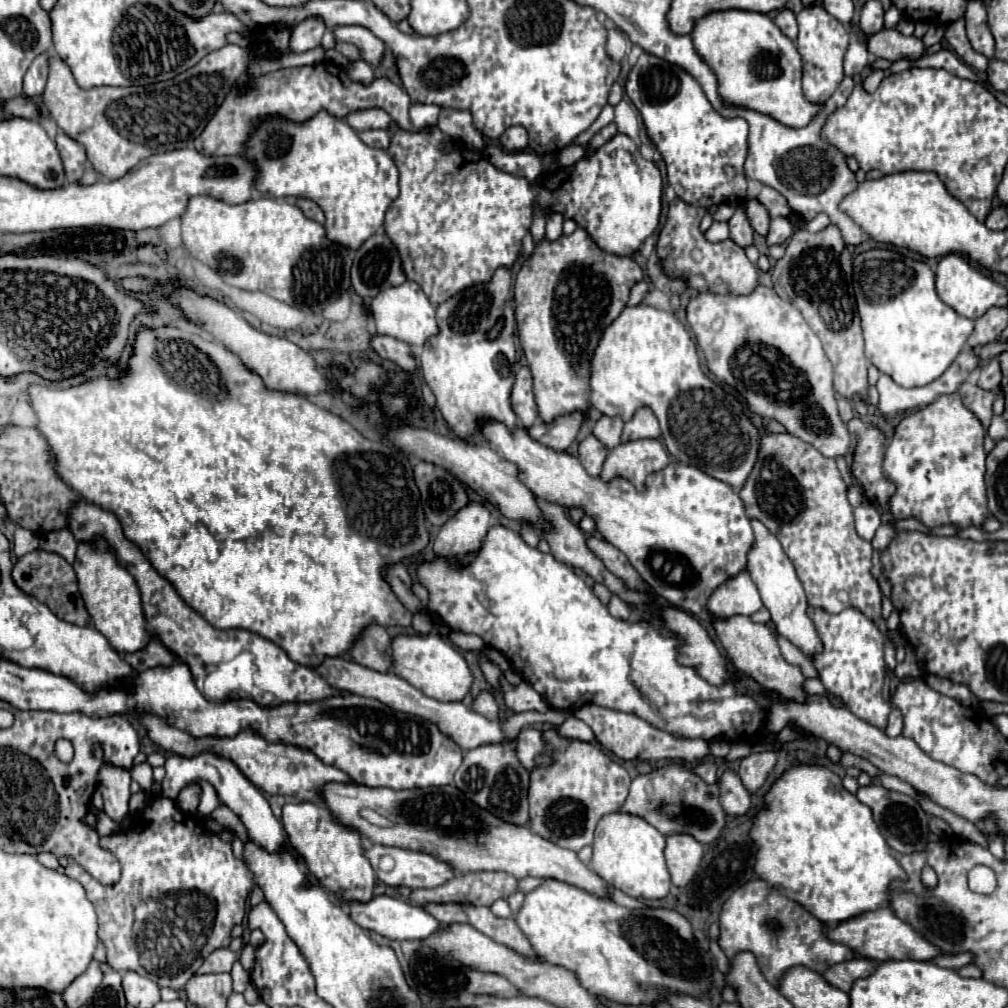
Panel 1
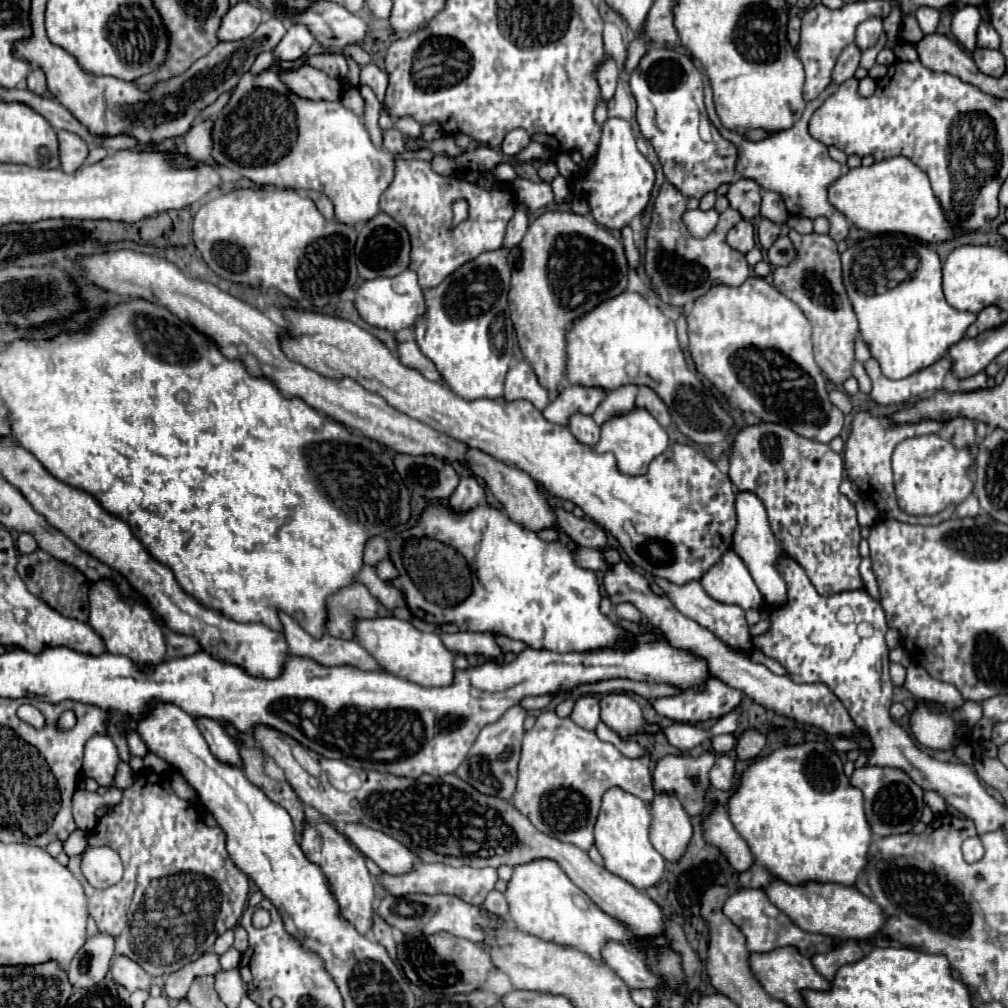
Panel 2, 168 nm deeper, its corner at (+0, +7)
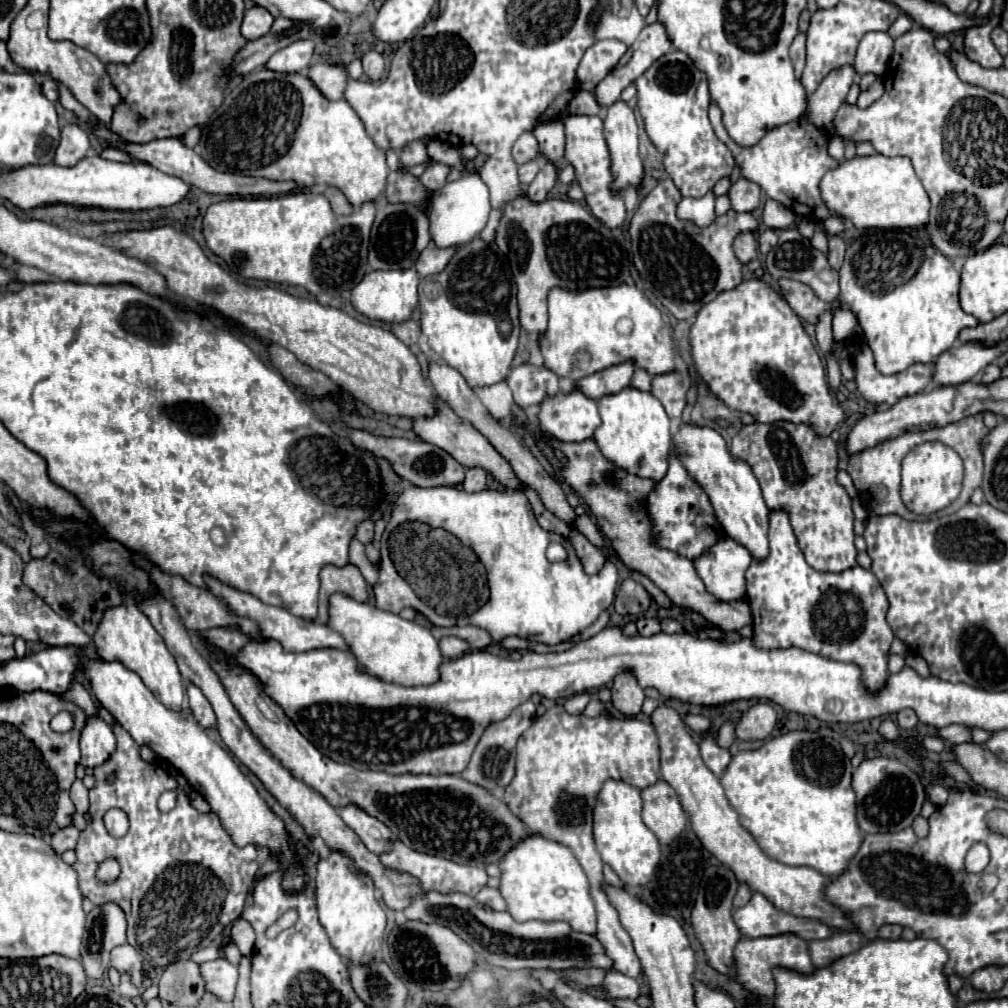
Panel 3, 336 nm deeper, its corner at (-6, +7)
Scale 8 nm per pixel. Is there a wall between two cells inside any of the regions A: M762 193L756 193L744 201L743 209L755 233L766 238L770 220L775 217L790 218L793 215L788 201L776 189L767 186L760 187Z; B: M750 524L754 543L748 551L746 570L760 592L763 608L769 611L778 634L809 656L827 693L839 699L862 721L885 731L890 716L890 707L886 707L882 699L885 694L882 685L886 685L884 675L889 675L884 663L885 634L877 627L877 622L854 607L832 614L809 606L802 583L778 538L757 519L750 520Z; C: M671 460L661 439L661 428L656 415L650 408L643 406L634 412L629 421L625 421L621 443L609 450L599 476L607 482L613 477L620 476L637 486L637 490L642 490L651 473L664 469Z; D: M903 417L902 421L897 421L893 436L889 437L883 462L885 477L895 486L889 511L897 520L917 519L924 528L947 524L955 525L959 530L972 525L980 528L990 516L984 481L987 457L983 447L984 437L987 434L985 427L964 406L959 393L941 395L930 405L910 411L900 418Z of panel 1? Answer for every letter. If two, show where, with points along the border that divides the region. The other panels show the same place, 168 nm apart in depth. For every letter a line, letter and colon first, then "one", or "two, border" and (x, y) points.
A: two, border (755, 195), (764, 207), (770, 218)
B: two, border (808, 605), (807, 616), (821, 642), (821, 648), (817, 652), (808, 655)
C: two, border (660, 439), (658, 437), (636, 438), (621, 442)
D: one

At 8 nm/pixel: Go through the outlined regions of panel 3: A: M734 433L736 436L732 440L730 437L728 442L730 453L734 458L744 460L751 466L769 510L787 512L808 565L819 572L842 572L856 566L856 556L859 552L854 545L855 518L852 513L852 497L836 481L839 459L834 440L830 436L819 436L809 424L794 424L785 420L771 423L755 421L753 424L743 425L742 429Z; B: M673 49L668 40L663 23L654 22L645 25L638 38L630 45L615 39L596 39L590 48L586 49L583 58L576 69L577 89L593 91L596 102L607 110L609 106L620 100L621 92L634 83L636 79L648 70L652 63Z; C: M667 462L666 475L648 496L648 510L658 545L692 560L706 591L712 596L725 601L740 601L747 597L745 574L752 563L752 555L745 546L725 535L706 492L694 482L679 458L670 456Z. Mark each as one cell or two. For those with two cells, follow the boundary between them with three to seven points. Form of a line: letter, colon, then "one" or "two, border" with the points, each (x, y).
A: one
B: two, border (628, 47), (614, 67), (593, 88), (593, 91)
C: two, border (724, 534), (708, 547), (692, 560)

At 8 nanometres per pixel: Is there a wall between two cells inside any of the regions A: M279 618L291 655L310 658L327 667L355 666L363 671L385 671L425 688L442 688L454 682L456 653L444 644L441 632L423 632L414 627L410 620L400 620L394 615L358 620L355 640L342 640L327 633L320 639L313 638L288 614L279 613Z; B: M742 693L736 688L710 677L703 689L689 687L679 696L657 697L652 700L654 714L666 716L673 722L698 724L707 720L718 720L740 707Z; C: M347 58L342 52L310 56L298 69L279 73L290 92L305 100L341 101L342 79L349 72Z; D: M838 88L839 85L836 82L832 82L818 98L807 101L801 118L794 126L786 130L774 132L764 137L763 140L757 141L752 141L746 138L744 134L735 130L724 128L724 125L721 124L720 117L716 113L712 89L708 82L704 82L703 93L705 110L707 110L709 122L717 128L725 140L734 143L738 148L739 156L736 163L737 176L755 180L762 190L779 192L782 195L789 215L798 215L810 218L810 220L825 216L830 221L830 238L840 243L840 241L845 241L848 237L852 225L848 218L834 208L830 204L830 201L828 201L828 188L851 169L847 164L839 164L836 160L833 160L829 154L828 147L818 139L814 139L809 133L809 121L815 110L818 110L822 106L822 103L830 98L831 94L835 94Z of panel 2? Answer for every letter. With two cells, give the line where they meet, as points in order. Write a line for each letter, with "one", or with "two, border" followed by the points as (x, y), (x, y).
A: two, border (354, 641), (357, 641), (383, 670)
B: one
C: two, border (305, 63), (323, 69), (330, 75), (341, 79)
D: one

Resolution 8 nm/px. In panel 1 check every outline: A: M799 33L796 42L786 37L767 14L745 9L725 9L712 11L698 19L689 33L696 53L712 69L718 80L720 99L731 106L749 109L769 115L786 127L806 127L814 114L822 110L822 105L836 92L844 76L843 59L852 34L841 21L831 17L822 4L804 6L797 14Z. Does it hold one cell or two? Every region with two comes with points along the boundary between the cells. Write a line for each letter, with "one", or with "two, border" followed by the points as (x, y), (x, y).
A: two, border (795, 42), (795, 47), (802, 61), (802, 94), (807, 100), (821, 105)

